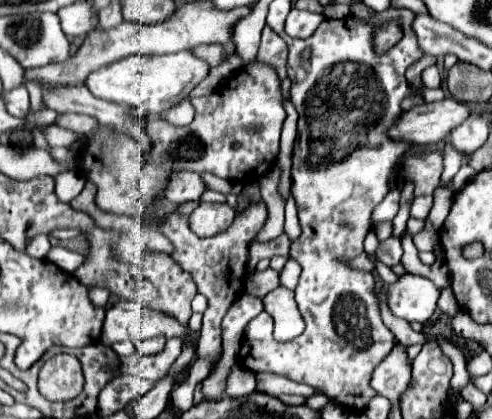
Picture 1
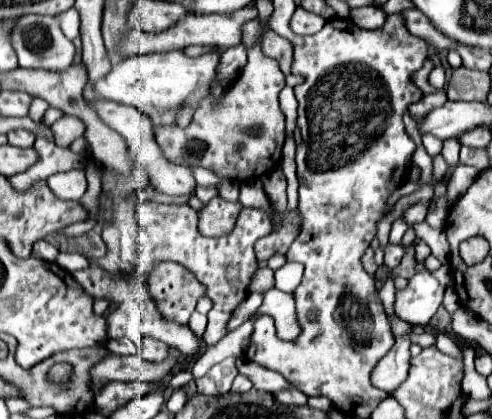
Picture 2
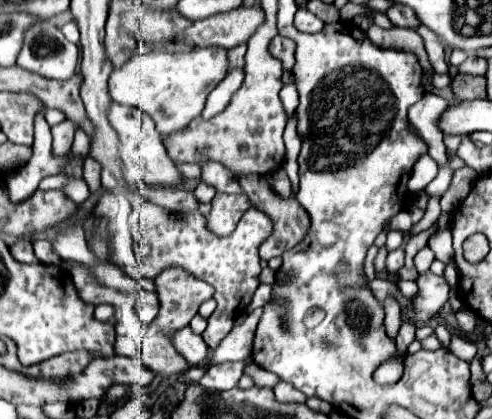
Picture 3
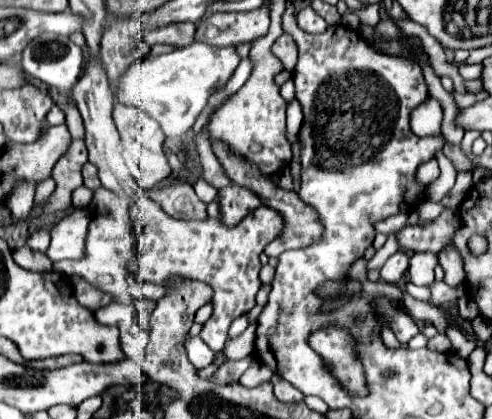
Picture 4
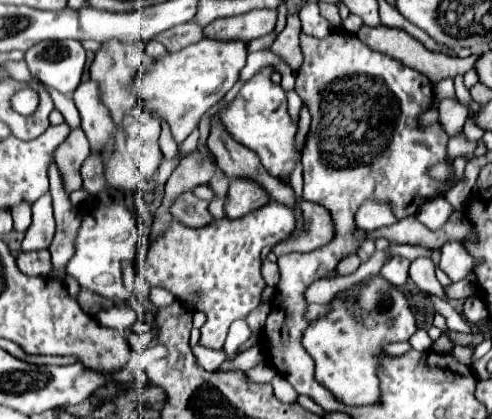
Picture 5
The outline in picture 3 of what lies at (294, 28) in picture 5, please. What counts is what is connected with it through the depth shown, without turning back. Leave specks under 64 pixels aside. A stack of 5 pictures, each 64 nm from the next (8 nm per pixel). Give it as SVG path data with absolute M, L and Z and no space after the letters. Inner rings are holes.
M274 36L268 50L274 58L278 58L282 62L282 68L286 72L292 70L292 66L294 66L294 42L292 40L288 40L284 36Z

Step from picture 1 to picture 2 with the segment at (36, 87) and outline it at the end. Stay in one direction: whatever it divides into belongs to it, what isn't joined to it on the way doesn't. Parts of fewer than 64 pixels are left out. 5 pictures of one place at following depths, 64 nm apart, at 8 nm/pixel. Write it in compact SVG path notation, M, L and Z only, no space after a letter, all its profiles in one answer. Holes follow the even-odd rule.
M33 97L29 117L32 118L32 120L36 120L36 122L42 122L43 115L48 107L49 106L45 100Z

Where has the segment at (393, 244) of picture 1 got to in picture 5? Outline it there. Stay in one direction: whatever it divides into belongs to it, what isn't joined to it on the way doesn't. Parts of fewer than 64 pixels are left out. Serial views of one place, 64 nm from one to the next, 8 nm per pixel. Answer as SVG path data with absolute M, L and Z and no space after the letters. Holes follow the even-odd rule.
M392 256L380 270L380 276L386 278L390 284L394 286L404 286L406 280L410 278L408 276L408 266L410 266L410 260L406 258L400 258L400 256Z

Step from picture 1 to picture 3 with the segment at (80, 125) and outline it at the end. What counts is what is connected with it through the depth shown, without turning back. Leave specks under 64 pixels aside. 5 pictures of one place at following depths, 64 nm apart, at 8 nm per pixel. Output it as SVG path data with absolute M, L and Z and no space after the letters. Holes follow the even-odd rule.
M62 120L60 124L52 126L52 138L54 138L54 154L56 156L62 156L62 154L68 154L70 152L70 146L72 146L72 140L74 140L74 132L76 132L76 124L72 120Z

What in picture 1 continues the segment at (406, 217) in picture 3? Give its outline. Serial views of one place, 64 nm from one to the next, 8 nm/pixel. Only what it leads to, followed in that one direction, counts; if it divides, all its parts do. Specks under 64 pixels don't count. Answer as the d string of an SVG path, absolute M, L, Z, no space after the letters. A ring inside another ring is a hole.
M418 196L418 198L414 198L412 208L410 208L410 216L424 220L428 216L430 208L432 208L432 202L434 202L432 196Z

